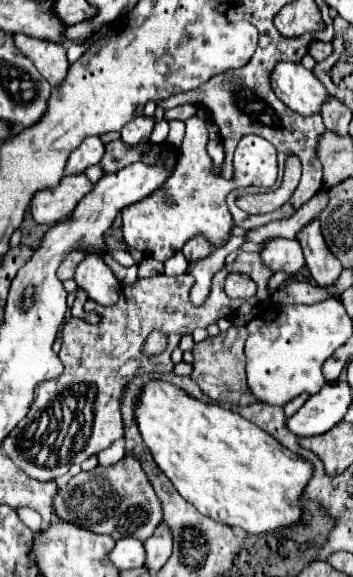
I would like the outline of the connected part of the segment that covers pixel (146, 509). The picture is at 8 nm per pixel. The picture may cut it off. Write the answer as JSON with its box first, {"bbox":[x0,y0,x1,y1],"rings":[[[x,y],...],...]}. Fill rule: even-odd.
{"bbox":[53,455,161,541],"rings":[[[133,455],[123,457],[115,467],[97,467],[89,473],[81,471],[65,489],[59,489],[53,499],[53,509],[57,517],[93,533],[111,535],[113,539],[133,537],[145,541],[161,523],[161,503]]]}

